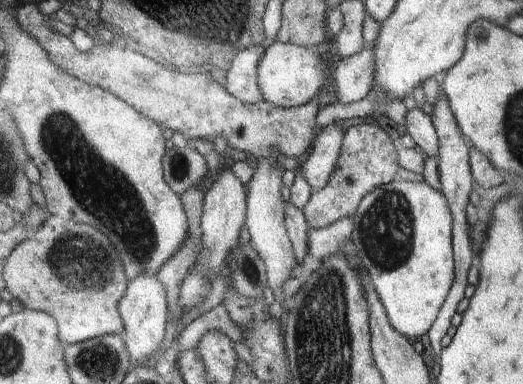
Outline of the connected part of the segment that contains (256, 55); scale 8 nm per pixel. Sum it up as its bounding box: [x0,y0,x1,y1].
[225,46,265,104]

